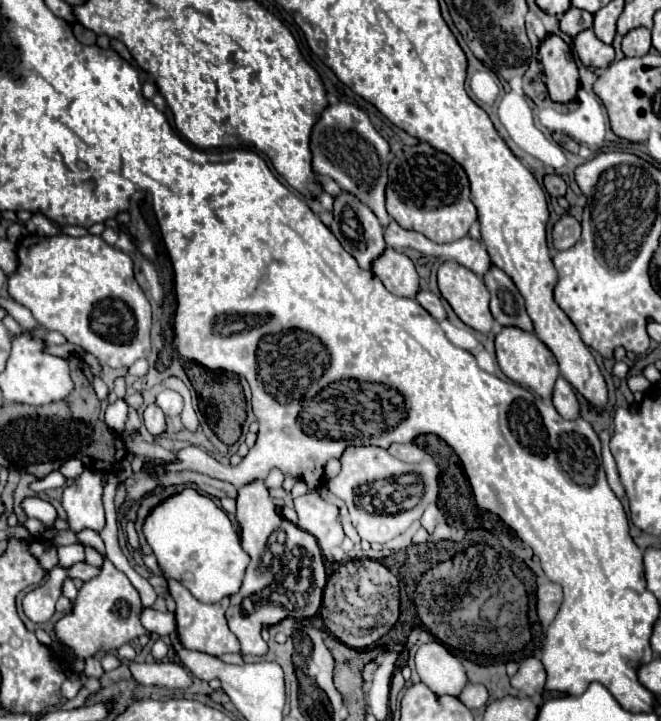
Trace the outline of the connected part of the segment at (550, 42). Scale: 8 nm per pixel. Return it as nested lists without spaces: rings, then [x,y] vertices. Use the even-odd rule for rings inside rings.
[[[548,35],[540,43],[540,61],[544,67],[550,97],[560,103],[572,101],[580,81],[570,45],[564,43],[558,35]]]

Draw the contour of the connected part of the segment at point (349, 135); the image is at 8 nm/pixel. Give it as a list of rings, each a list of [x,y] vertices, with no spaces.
[[[338,103],[324,109],[320,121],[312,131],[312,163],[318,175],[332,177],[342,191],[354,195],[378,217],[382,227],[388,227],[390,215],[386,211],[386,183],[388,183],[388,153],[386,139],[372,127],[368,115],[350,103]]]

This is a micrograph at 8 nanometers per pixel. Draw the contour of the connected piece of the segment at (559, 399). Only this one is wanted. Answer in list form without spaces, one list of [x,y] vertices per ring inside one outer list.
[[[558,377],[556,381],[556,387],[554,387],[554,407],[556,411],[564,417],[564,419],[578,419],[580,417],[580,403],[578,403],[578,397],[572,389],[572,385],[564,379],[564,377]]]

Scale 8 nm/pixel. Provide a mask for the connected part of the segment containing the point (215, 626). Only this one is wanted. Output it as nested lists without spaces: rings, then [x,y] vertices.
[[[168,579],[168,591],[170,591],[172,599],[176,601],[178,635],[180,635],[180,641],[184,647],[196,649],[196,651],[202,651],[202,653],[208,653],[214,657],[240,651],[240,643],[238,643],[236,635],[232,635],[232,631],[228,629],[228,623],[224,617],[224,613],[228,609],[228,597],[224,597],[218,603],[202,603],[176,579]]]

